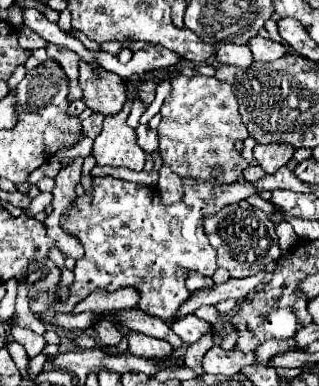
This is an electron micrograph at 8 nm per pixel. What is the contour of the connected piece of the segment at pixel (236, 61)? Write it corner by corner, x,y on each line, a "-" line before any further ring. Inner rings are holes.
221,43
217,47
217,63
221,63
221,65
237,65
237,67
251,67
253,55
251,55
247,45

